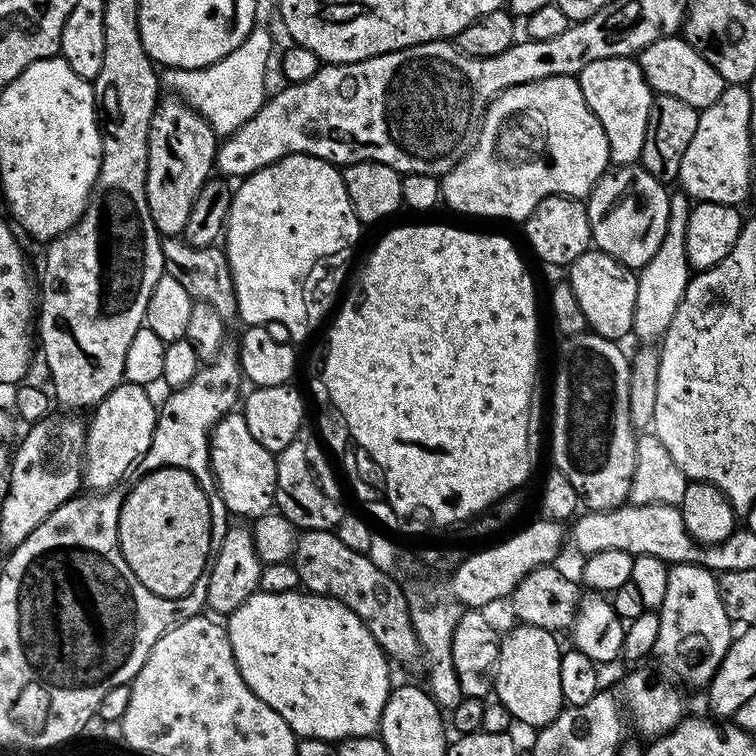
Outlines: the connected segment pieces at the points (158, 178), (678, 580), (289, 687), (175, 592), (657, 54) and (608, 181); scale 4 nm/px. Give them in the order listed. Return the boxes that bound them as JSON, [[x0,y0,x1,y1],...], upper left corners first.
[[148,102,218,202],[655,564,734,690],[226,590,394,742],[120,468,214,601],[638,35,726,110],[587,166,672,270]]

